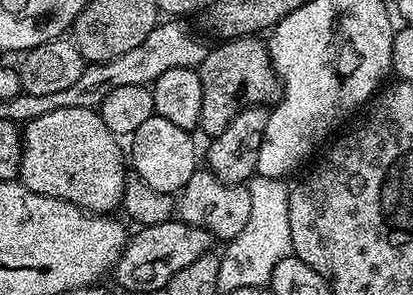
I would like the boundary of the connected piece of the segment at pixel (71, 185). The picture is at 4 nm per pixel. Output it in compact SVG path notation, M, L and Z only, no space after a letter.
M58 107L58 111L46 111L23 126L18 180L38 195L69 201L89 213L111 214L124 200L126 153L119 144L96 109Z

